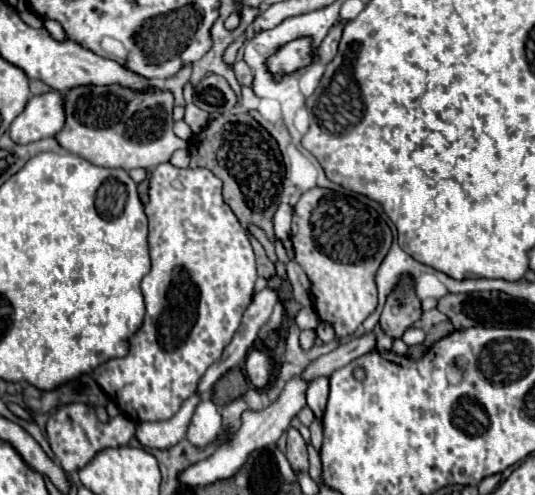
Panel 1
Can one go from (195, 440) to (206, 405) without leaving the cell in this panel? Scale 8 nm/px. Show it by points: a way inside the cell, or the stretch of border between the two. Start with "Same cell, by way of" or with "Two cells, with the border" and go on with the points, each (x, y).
Same cell, by way of (201, 423)

